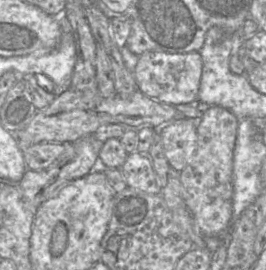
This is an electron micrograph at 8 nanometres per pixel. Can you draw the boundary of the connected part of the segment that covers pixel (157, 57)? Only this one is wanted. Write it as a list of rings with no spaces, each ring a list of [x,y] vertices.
[[[147,51],[138,57],[134,77],[137,88],[146,96],[176,106],[198,99],[202,66],[202,57],[196,51],[189,53]]]

